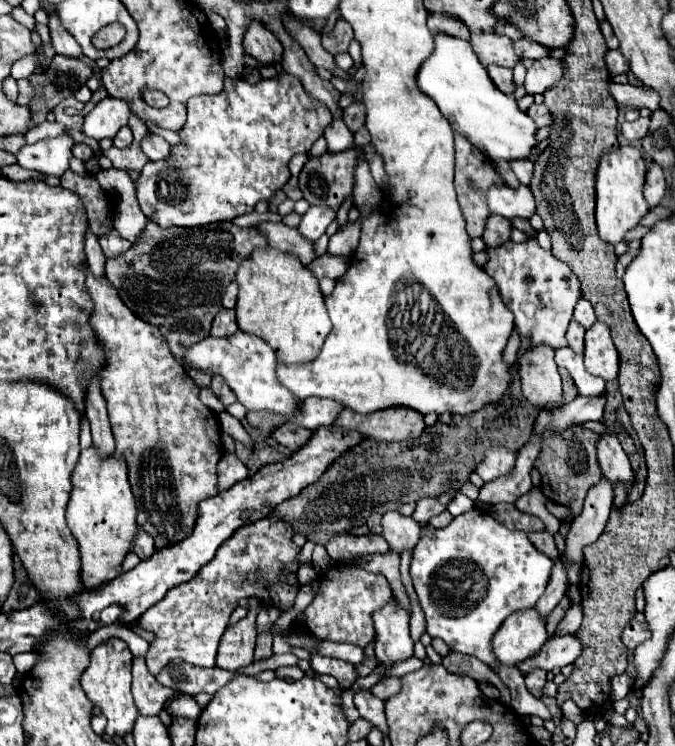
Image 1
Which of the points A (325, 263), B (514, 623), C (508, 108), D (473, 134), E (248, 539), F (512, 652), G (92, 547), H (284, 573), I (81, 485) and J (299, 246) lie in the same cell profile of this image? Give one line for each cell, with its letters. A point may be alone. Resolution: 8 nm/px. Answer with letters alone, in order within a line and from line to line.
A
B F
C D
E H
G I
J

